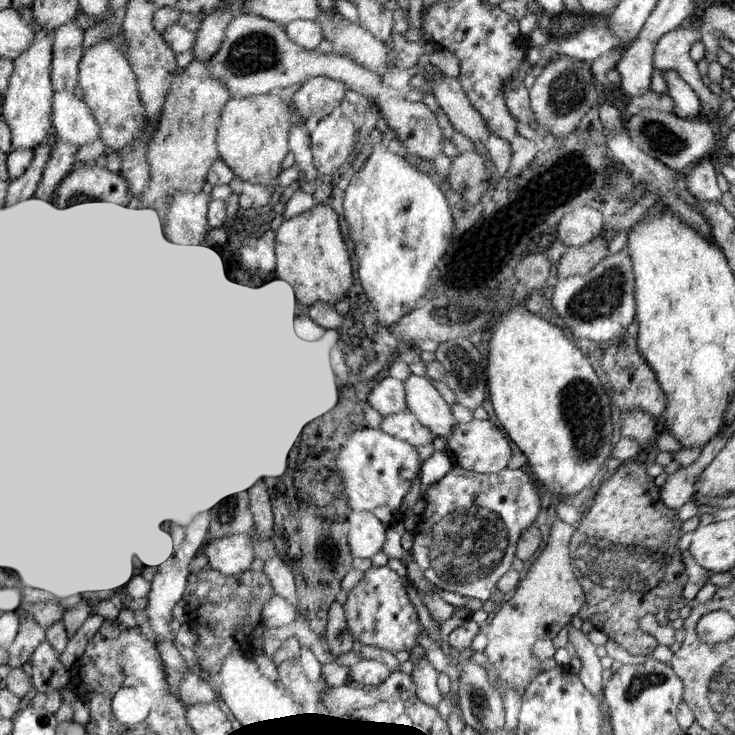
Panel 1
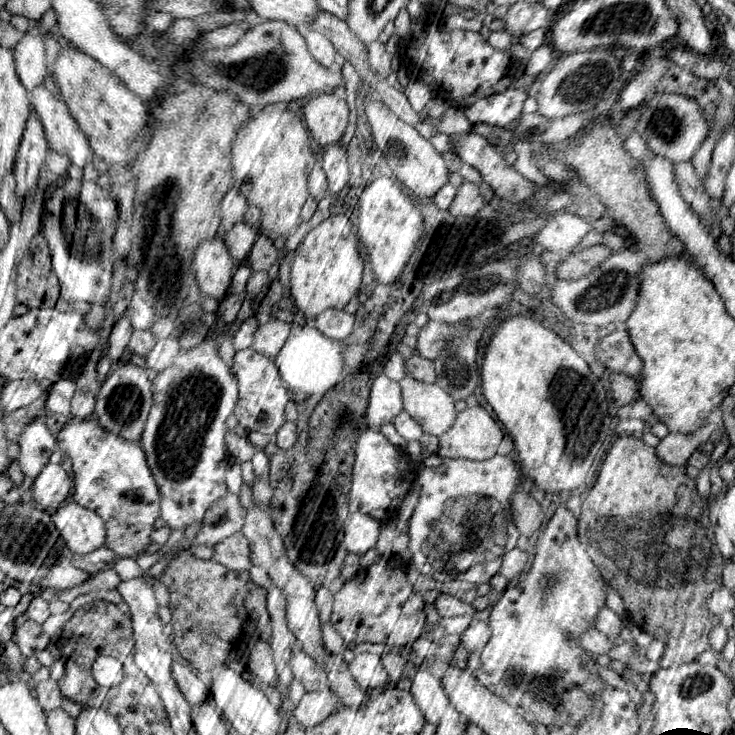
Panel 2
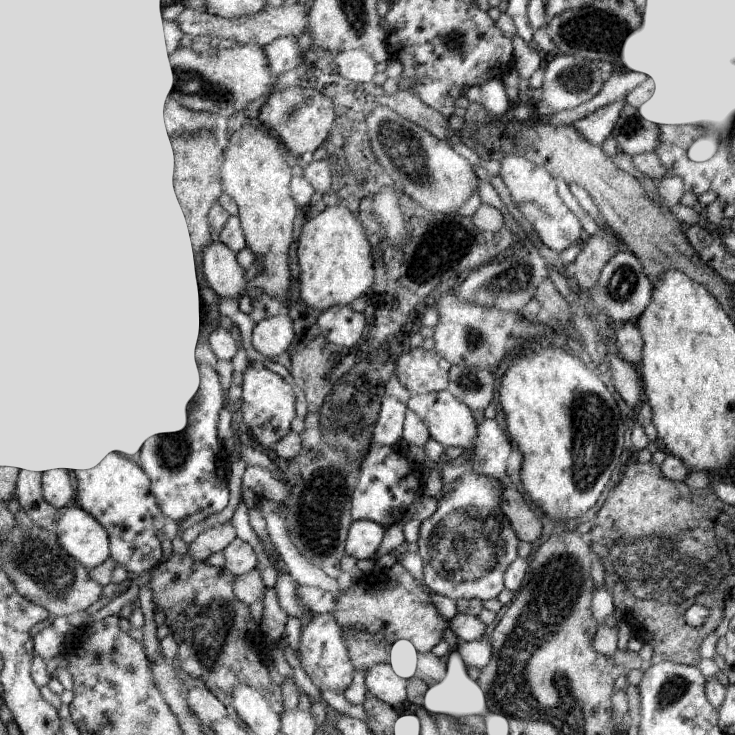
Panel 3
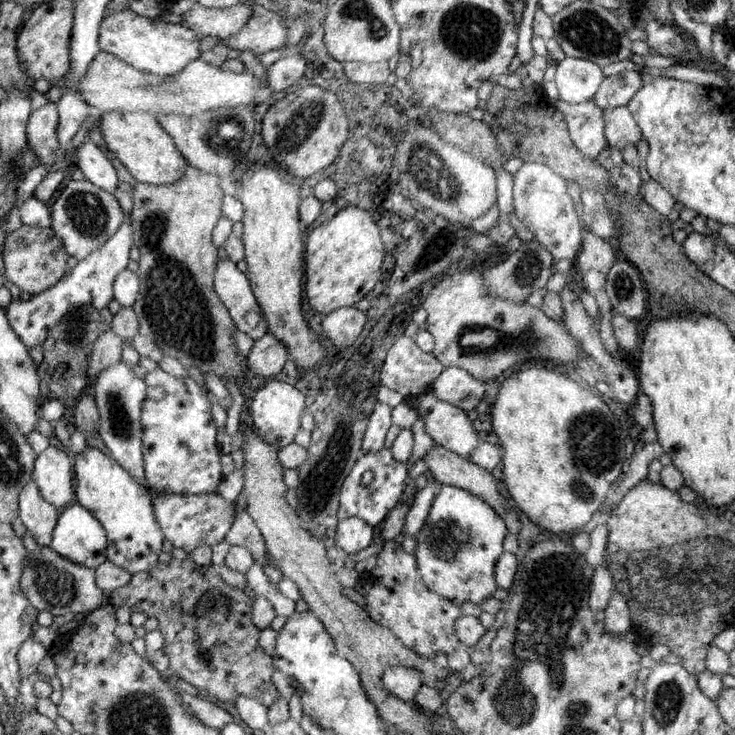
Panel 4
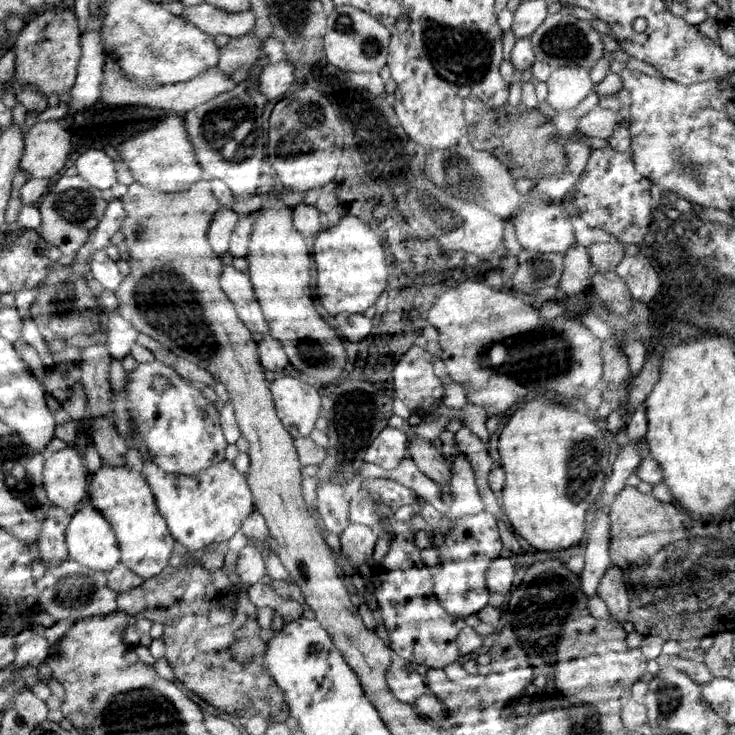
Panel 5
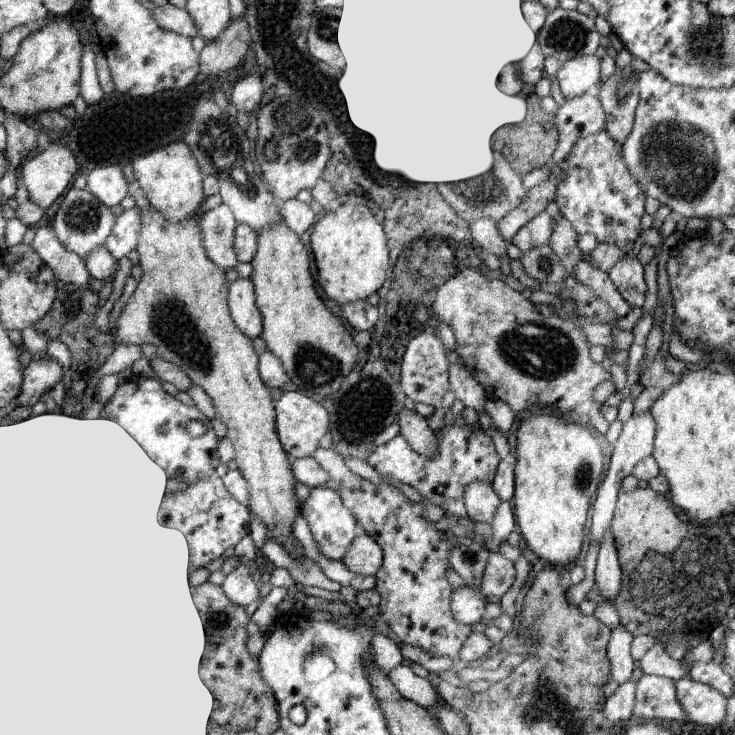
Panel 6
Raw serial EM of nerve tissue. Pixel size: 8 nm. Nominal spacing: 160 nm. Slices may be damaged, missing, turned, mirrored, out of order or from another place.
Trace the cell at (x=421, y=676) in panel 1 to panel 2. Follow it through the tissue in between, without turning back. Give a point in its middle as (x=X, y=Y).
(x=428, y=691)

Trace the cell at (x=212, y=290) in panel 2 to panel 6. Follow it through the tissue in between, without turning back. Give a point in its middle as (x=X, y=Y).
(x=243, y=301)

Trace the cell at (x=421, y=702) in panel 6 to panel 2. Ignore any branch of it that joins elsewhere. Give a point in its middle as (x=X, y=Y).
(x=367, y=669)

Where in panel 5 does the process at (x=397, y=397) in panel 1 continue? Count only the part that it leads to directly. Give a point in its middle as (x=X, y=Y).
(x=387, y=452)

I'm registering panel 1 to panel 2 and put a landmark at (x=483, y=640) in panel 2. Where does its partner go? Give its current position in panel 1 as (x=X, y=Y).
(x=476, y=654)

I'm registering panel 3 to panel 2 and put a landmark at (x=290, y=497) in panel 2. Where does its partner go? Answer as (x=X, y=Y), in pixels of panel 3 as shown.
(x=290, y=498)

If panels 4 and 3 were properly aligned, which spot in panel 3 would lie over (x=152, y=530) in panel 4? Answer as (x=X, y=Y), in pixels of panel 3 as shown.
(x=154, y=534)

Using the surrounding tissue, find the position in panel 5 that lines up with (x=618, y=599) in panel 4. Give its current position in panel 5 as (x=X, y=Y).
(x=617, y=598)

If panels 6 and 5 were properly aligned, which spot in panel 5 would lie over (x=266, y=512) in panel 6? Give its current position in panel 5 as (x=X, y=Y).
(x=271, y=497)

